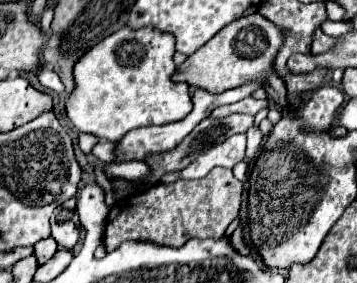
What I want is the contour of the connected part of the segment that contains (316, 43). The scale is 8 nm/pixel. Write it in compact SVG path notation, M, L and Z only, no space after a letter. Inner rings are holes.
M317 29L315 35L313 35L311 53L325 53L325 49L333 49L335 43L337 43L337 41L335 41L333 37L329 37L329 35L325 35L321 29Z

